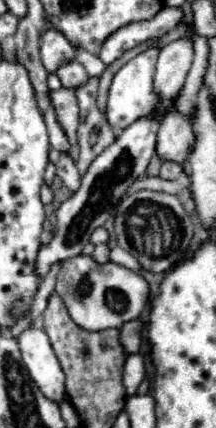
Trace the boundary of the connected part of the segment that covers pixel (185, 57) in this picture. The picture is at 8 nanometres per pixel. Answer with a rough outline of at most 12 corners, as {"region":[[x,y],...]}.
{"region":[[193,41],[161,49],[155,91],[171,103],[193,61]]}

